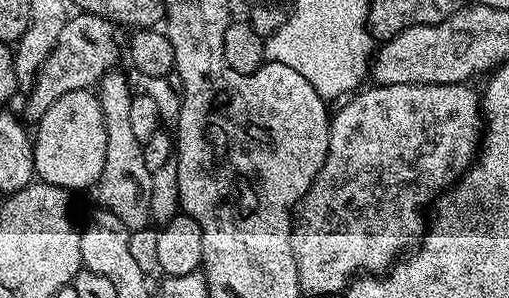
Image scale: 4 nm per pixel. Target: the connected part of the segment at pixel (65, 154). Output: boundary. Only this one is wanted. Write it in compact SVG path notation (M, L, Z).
M88 88L66 92L35 123L32 151L36 178L69 192L95 187L106 162L106 144L106 124L97 95Z

